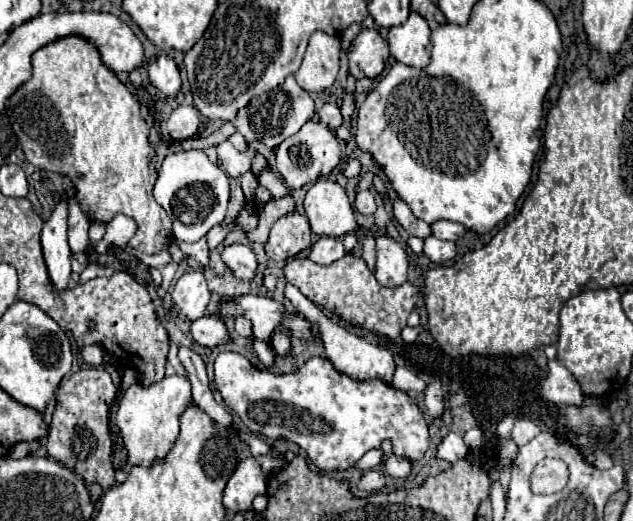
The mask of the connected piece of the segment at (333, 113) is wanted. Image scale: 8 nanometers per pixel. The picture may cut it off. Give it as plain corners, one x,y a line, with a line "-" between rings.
325,104
325,106
319,110
319,118
321,118
321,122
325,122
331,130
337,130
337,128
341,126
341,122
343,122
337,104

